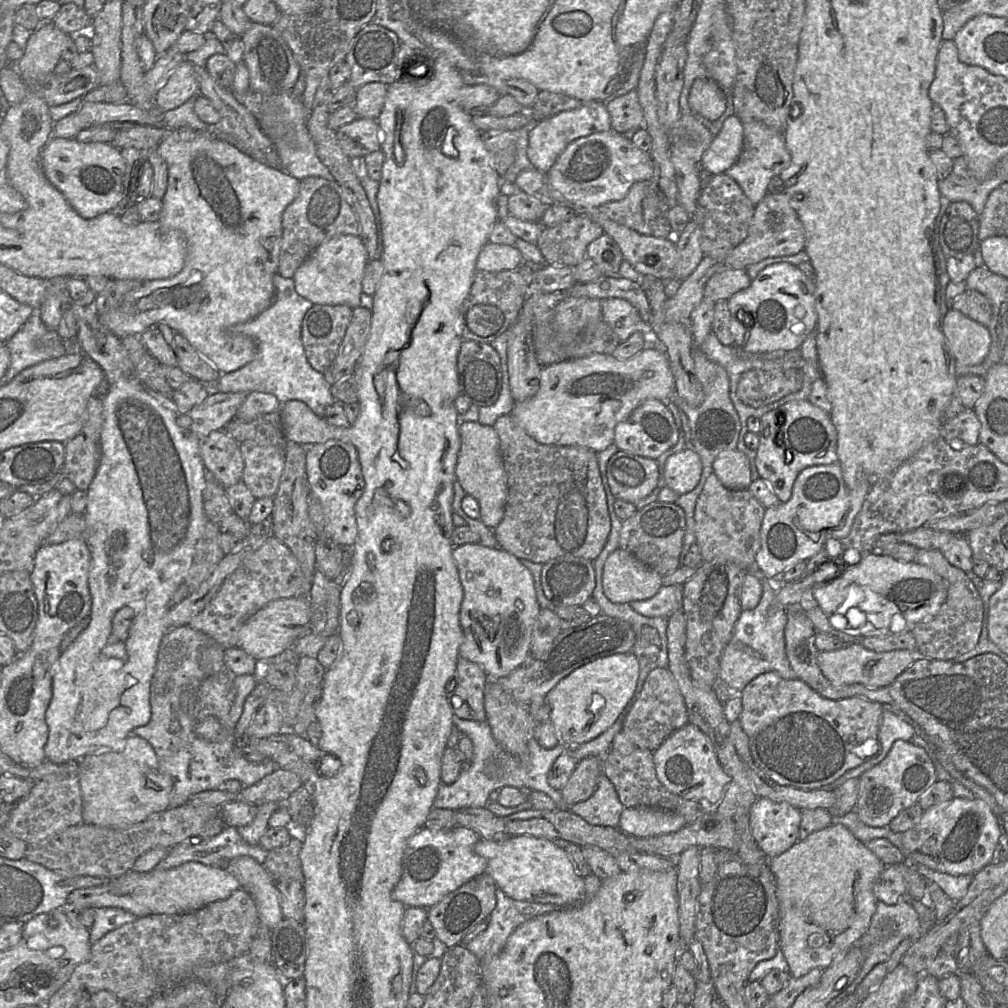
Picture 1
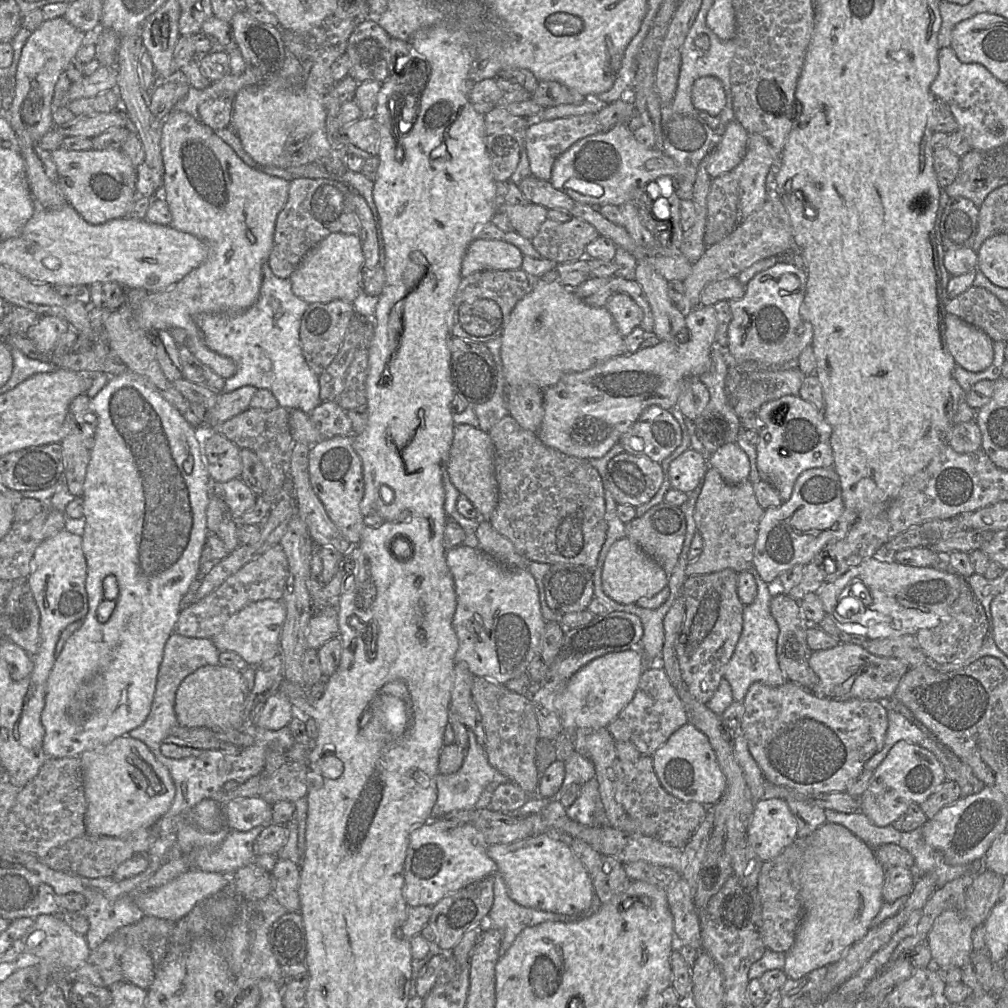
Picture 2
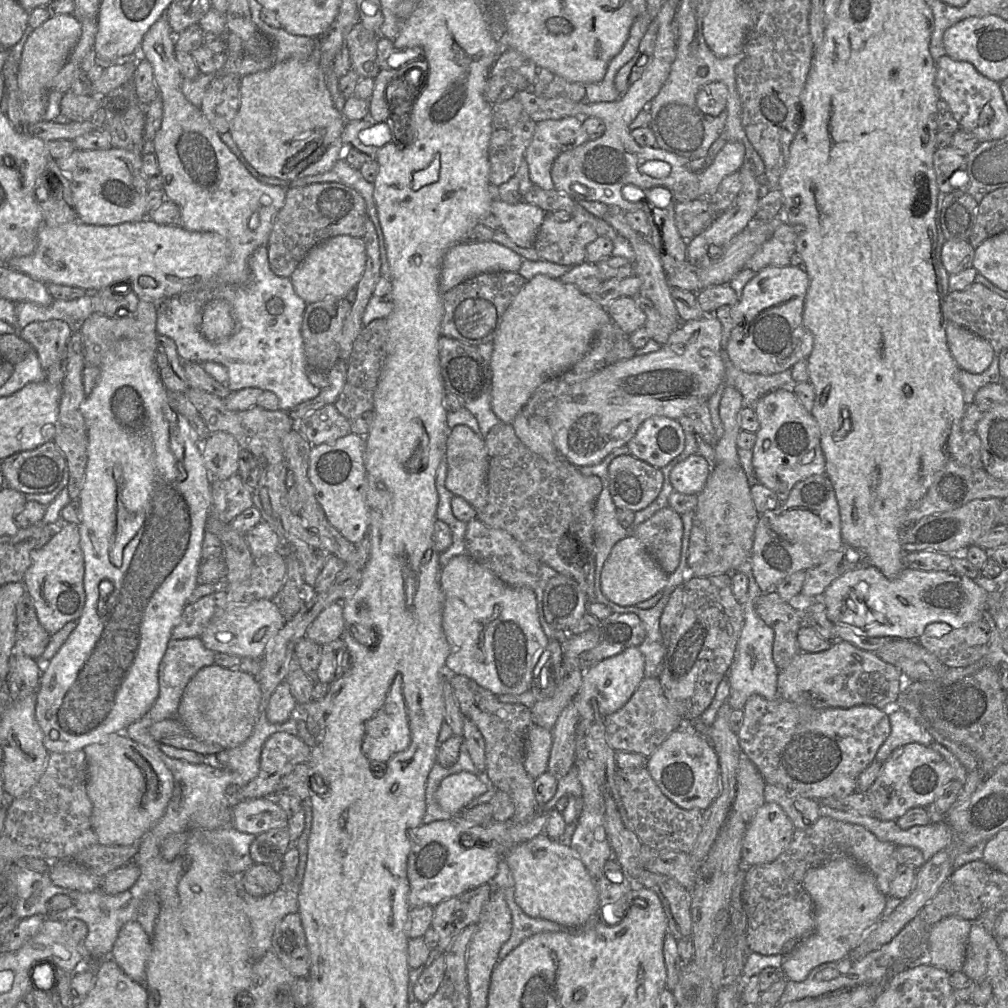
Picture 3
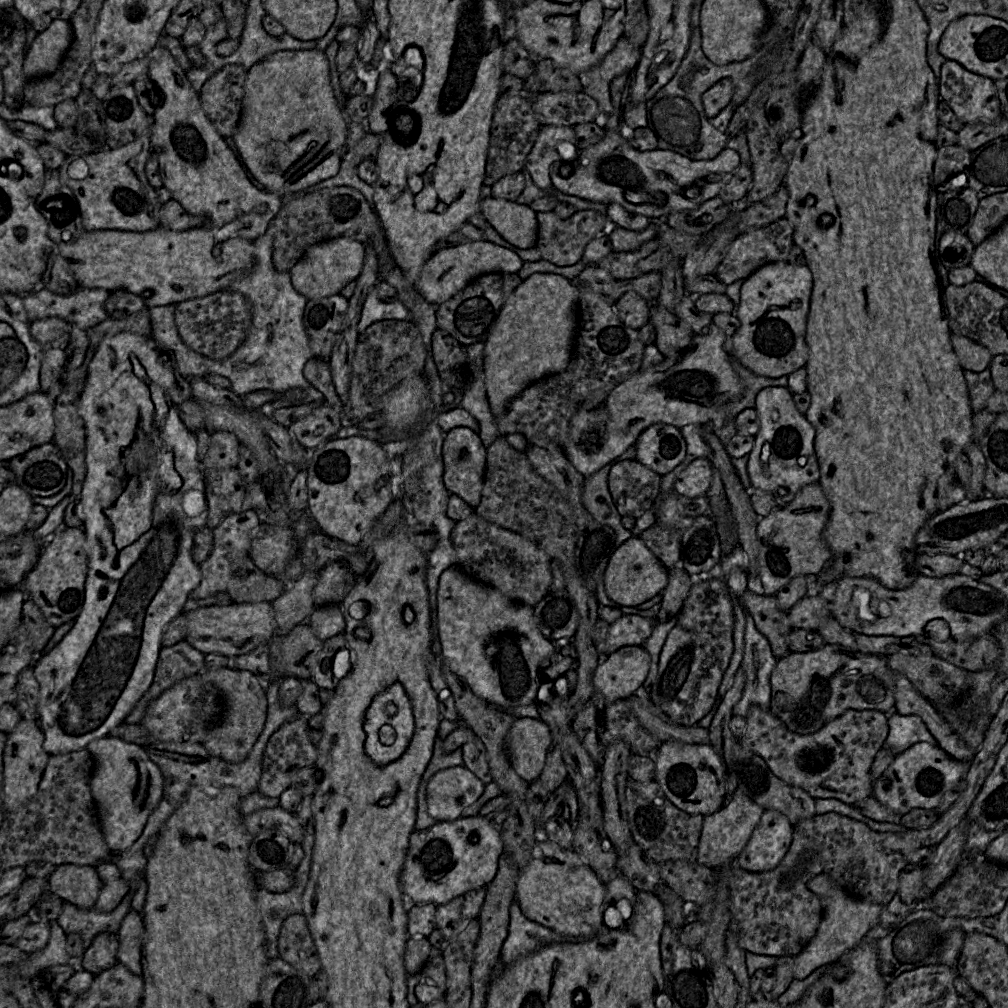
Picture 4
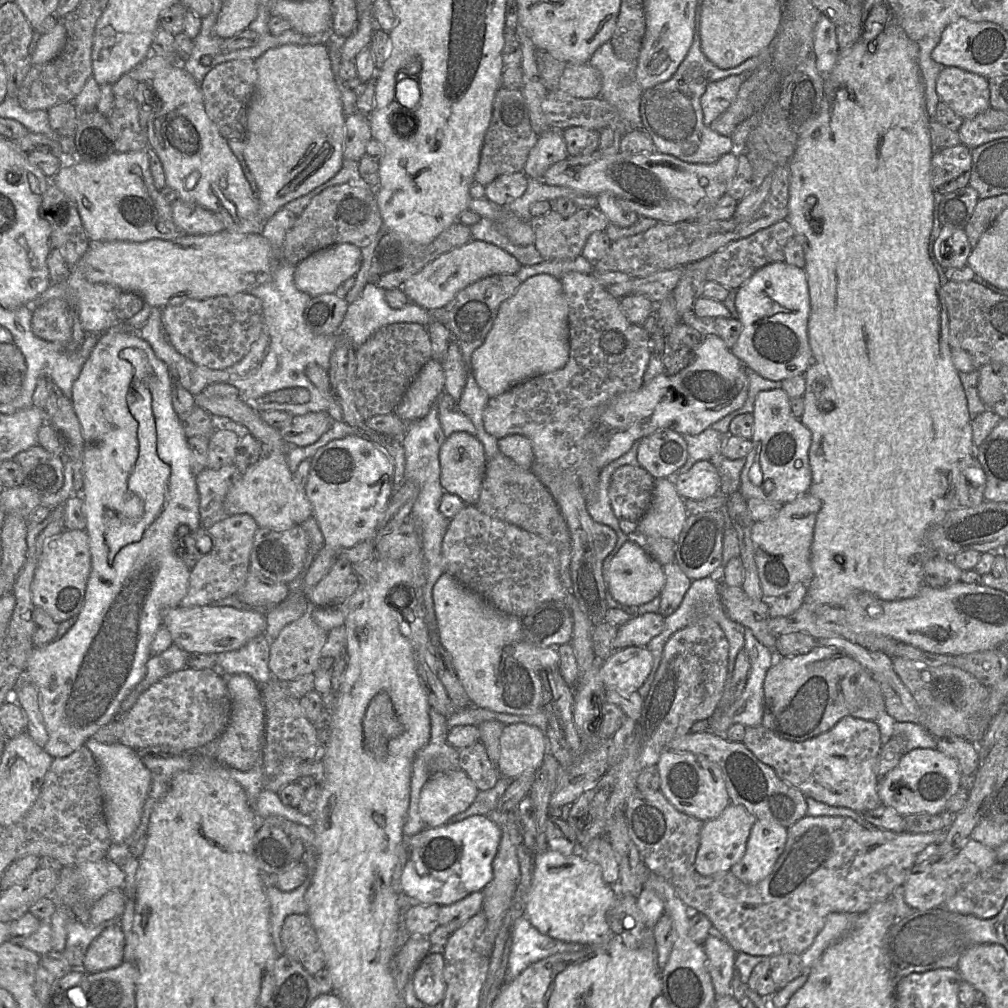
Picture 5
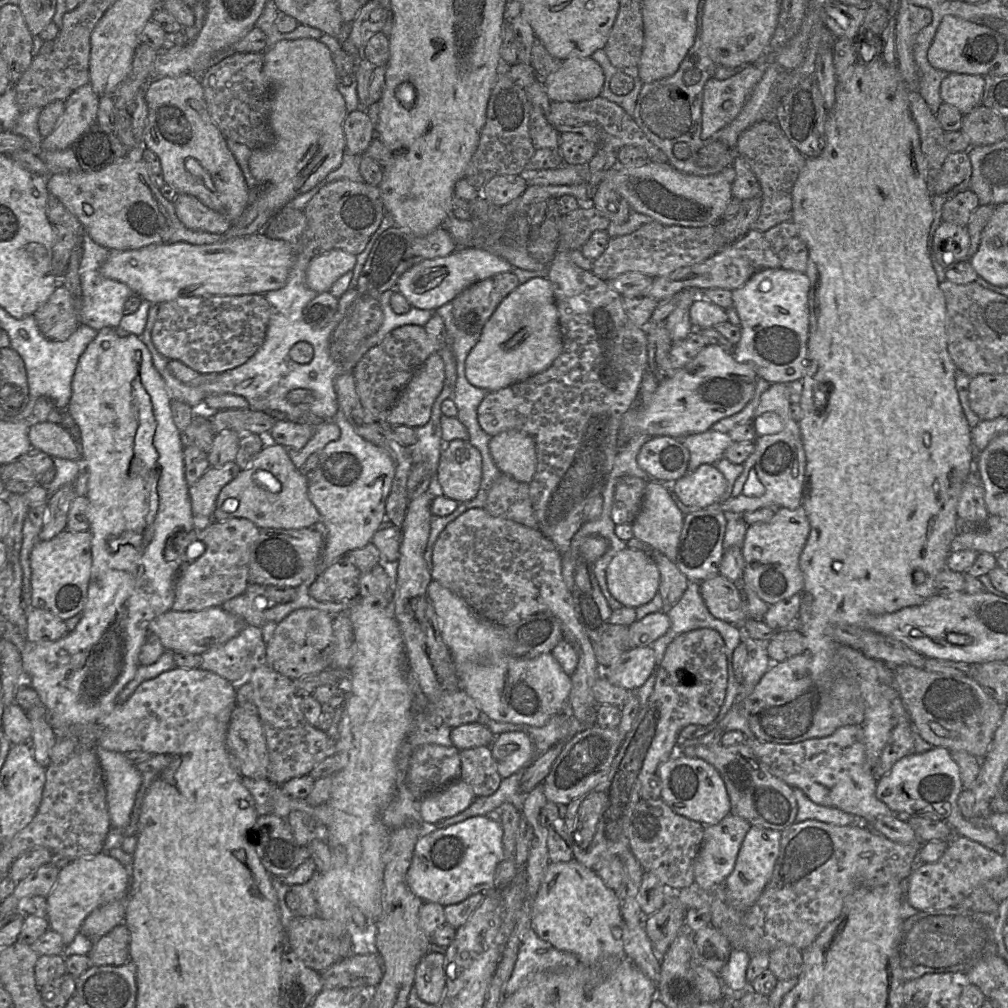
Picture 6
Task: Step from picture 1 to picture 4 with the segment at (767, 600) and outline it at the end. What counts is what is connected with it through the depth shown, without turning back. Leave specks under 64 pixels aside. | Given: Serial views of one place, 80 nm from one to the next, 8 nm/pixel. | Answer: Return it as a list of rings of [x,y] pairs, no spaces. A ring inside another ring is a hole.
[[[746,613],[745,619],[744,652],[740,667],[745,672],[746,682],[742,696],[732,711],[732,715],[743,717],[752,705],[769,710],[770,677],[777,663],[769,641],[757,630],[753,617]]]

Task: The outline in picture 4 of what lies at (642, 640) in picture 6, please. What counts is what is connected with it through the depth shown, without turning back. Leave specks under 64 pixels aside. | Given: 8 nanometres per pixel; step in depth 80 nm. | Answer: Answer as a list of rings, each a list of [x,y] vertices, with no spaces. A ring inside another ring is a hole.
[[[622,615],[610,624],[605,641],[597,644],[596,649],[603,658],[624,646],[642,646],[655,624],[656,620],[639,615]]]

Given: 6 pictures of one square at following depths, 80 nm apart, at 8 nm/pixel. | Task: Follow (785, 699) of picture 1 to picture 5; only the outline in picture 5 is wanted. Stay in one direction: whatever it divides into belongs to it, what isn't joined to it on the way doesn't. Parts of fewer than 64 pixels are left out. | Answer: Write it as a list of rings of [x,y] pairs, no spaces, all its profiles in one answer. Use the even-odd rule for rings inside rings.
[[[845,716],[829,731],[803,742],[783,739],[760,724],[745,727],[742,742],[761,762],[771,767],[779,778],[800,790],[806,797],[856,812],[875,809],[882,804],[877,792],[880,779],[877,762],[883,744],[879,726],[875,721]]]

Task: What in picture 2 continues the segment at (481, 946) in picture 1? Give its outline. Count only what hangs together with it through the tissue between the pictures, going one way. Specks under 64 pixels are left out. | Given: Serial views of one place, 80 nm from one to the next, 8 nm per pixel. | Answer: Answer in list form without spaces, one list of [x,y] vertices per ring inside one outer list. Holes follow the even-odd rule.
[[[494,874],[494,901],[485,921],[485,927],[501,931],[500,957],[510,948],[519,933],[526,927],[546,921],[568,921],[581,917],[570,917],[559,913],[528,908],[516,903],[508,894],[501,874]]]

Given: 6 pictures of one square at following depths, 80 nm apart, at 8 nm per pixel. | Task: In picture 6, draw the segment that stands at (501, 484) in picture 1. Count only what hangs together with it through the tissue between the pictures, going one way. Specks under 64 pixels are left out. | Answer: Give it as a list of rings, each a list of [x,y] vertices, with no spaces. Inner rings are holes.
[[[466,440],[442,441],[434,479],[440,494],[458,503],[472,500],[478,493],[482,479],[480,451]]]

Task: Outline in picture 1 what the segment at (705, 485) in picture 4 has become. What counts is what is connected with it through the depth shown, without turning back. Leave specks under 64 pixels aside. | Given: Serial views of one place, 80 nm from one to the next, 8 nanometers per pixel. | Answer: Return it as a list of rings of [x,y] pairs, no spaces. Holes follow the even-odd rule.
[[[685,447],[671,455],[665,462],[664,478],[666,486],[678,496],[692,491],[699,483],[702,462],[693,448]]]

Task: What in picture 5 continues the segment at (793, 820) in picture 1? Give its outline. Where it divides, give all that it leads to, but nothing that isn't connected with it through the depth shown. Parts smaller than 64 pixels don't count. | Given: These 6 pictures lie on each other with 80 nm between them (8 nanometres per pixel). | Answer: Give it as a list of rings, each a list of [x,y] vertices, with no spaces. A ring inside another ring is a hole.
[[[759,819],[750,830],[741,859],[730,869],[732,874],[746,884],[756,884],[773,869],[784,850],[787,827]]]

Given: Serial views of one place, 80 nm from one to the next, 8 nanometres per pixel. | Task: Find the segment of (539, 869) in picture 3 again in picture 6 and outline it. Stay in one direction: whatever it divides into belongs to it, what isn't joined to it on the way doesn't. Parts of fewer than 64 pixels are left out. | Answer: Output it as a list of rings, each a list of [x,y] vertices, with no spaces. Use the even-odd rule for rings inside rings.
[[[575,859],[568,862],[550,862],[531,908],[532,928],[537,935],[561,951],[575,954],[583,964],[597,963],[604,957],[625,956],[622,940],[622,914],[617,893],[607,887],[598,873]]]

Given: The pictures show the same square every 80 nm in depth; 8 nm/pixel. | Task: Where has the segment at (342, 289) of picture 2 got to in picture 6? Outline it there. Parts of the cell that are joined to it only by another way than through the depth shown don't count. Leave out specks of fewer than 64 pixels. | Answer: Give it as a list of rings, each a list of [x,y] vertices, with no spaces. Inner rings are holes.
[[[333,249],[313,257],[306,269],[306,284],[316,293],[329,292],[356,264],[356,256],[341,249]]]

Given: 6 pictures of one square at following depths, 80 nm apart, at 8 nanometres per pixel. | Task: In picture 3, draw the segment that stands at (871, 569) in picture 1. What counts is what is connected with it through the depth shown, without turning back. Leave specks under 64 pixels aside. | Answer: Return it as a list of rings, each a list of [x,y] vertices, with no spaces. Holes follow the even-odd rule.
[[[870,564],[844,573],[826,588],[821,598],[833,624],[857,627],[868,637],[915,641],[931,623],[944,622],[958,629],[984,618],[987,609],[987,592],[965,575],[905,567],[896,578],[888,579]]]

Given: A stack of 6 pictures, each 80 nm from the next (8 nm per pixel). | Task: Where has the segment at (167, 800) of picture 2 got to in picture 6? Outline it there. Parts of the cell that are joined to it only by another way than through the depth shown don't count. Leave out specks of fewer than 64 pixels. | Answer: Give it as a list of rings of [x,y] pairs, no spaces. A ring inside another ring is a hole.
[[[98,745],[94,753],[103,772],[111,829],[123,830],[130,822],[142,775],[123,753],[109,751]]]

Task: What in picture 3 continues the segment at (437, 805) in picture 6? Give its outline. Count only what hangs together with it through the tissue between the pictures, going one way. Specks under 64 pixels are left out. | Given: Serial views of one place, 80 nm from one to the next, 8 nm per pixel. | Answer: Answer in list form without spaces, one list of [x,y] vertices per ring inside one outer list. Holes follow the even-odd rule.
[[[461,771],[444,778],[436,790],[436,801],[444,811],[460,814],[475,798],[488,790],[476,774]]]

